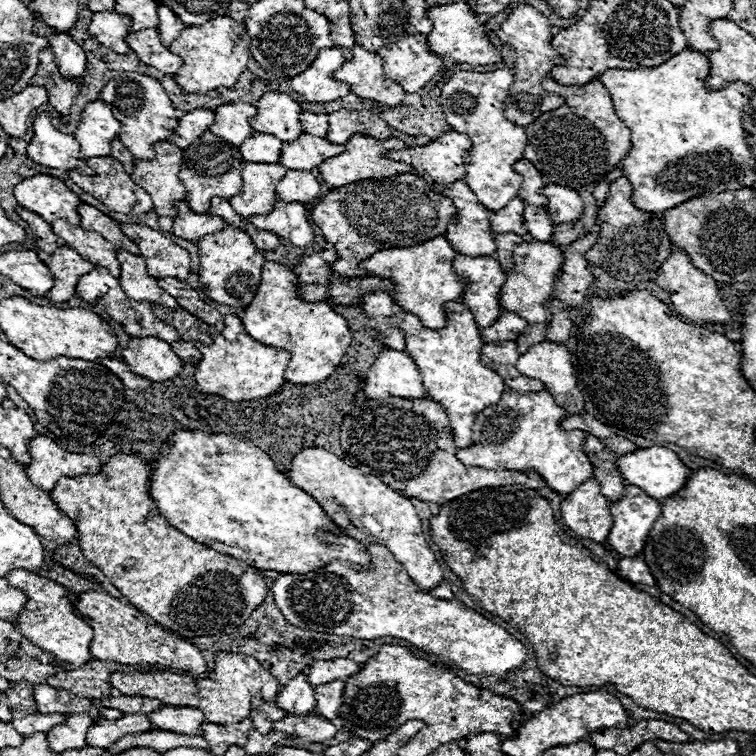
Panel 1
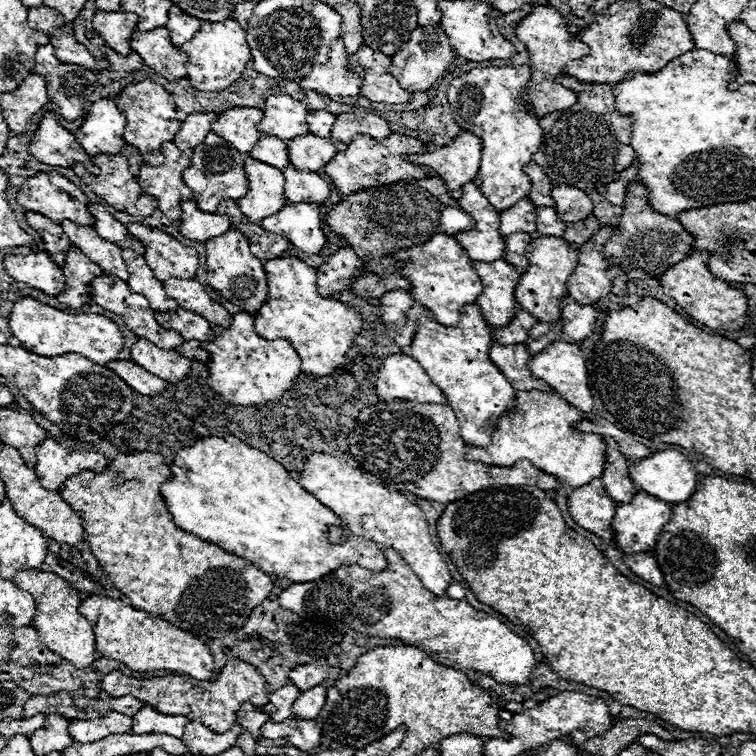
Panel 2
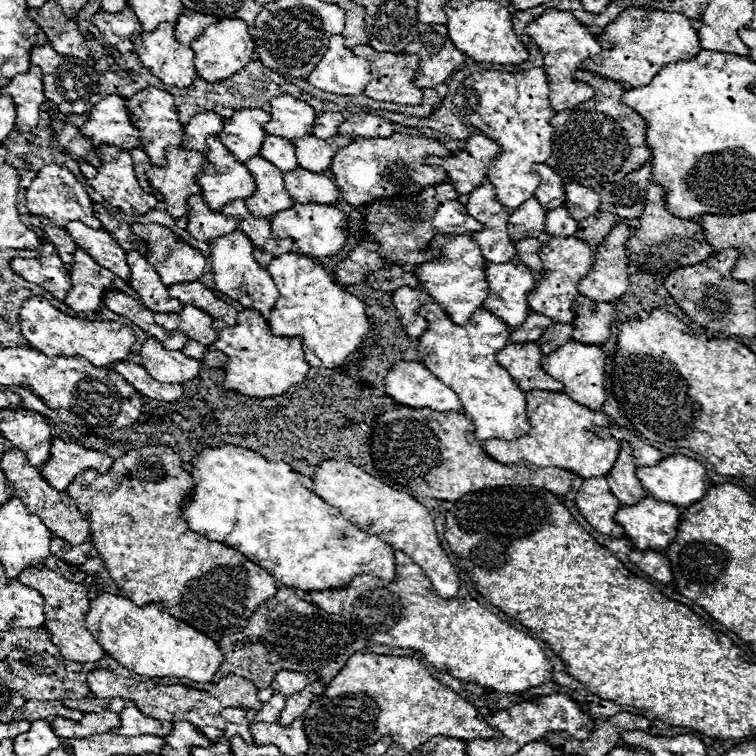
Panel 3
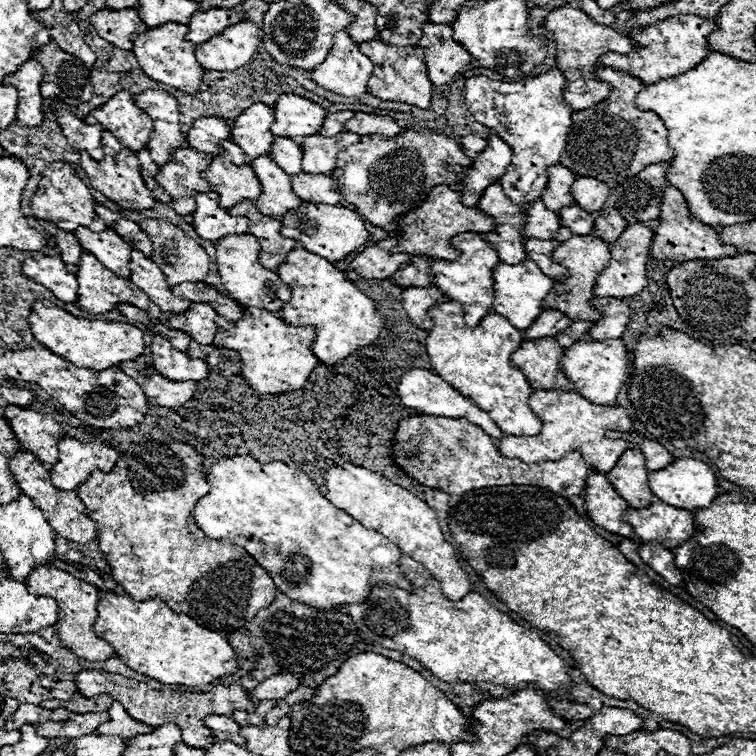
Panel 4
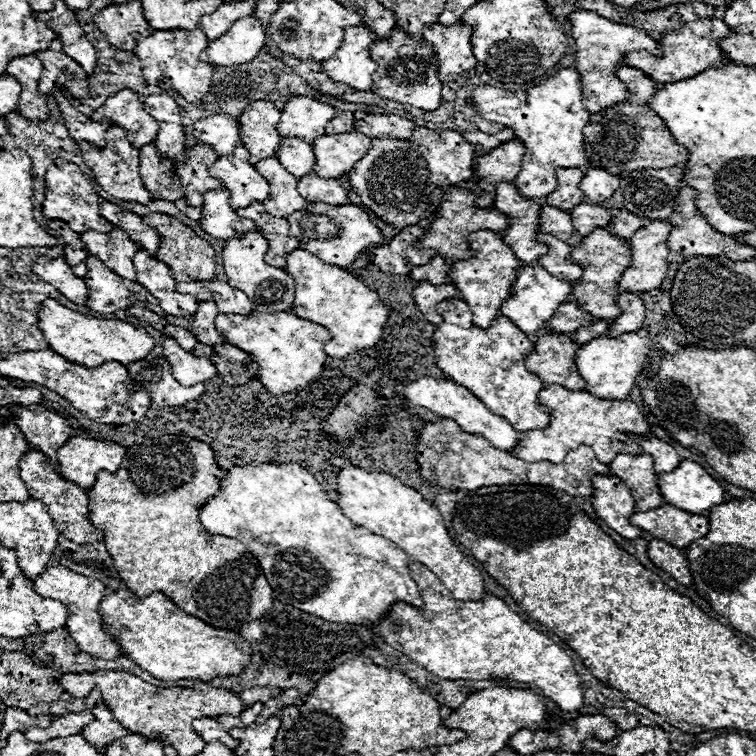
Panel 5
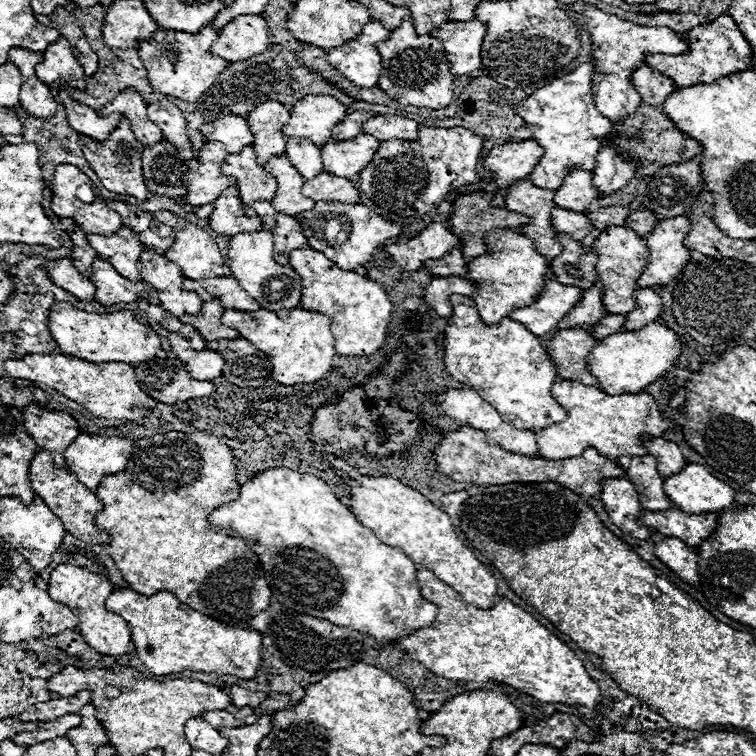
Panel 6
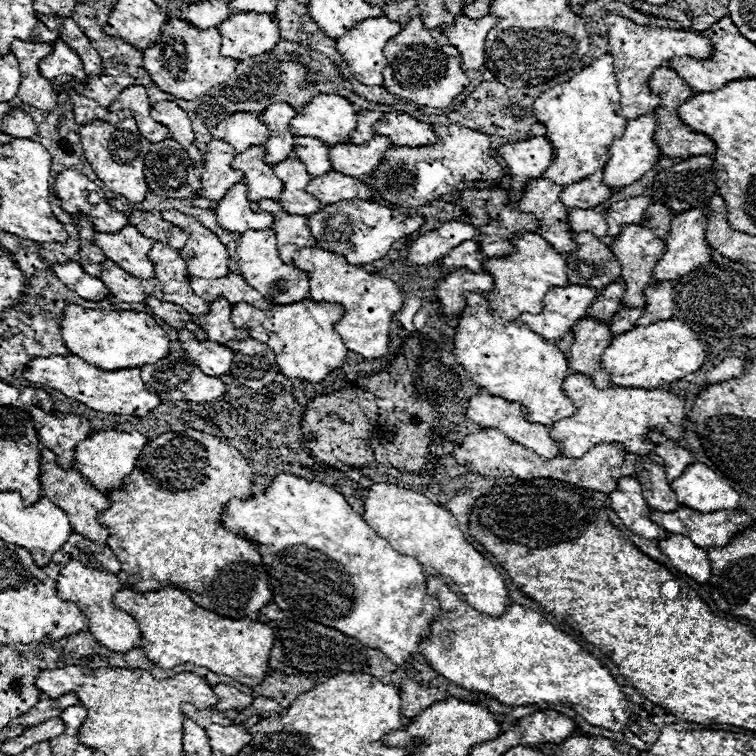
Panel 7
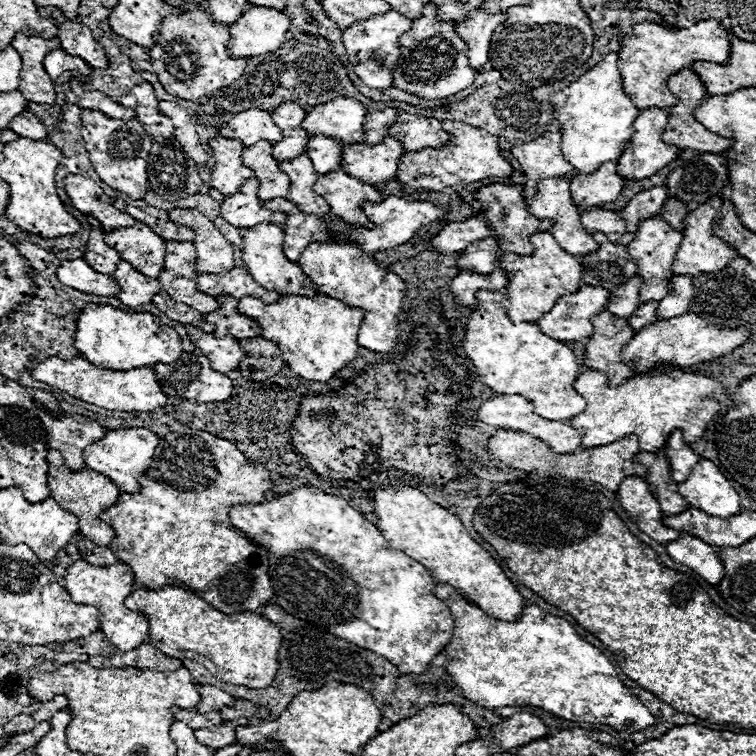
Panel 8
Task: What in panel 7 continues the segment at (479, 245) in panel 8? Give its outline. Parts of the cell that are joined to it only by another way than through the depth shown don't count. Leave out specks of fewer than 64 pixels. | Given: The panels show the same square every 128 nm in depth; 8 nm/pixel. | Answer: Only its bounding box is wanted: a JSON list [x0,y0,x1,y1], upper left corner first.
[440,240,484,274]

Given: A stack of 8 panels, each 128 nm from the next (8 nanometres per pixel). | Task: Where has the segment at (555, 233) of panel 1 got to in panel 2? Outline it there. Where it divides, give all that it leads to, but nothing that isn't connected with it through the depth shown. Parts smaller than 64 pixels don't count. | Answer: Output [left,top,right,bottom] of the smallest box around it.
[564,214,600,244]

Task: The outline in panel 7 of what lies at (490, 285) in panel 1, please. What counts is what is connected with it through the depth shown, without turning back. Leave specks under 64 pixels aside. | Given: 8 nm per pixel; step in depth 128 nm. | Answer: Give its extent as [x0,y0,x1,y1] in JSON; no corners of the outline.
[518,288,596,340]

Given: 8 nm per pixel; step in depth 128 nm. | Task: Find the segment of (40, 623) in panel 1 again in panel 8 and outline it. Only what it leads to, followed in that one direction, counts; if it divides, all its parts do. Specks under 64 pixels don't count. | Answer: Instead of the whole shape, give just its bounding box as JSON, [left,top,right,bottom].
[64,560,148,652]

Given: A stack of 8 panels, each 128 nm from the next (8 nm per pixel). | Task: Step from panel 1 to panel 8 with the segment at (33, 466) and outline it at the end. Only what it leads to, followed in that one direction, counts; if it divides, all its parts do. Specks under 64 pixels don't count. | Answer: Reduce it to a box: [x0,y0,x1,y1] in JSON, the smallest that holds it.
[84,428,160,492]

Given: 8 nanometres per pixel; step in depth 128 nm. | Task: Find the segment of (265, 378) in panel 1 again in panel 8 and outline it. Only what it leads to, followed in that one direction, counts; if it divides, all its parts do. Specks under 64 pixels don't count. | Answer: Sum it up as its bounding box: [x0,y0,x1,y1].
[238,294,364,380]

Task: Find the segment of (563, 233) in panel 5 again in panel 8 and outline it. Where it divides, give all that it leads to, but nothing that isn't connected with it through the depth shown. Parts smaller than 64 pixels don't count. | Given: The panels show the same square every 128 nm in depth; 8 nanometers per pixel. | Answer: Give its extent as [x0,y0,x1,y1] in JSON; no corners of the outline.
[580,210,626,240]

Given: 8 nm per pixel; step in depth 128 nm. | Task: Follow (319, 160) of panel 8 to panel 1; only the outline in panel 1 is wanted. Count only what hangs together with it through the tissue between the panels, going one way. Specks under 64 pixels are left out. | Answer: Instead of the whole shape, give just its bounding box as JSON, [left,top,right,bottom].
[240,132,284,164]

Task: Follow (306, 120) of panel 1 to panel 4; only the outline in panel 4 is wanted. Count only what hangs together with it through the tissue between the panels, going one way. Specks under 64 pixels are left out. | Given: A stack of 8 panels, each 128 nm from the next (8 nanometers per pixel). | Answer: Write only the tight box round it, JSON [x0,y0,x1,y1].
[320,112,354,136]

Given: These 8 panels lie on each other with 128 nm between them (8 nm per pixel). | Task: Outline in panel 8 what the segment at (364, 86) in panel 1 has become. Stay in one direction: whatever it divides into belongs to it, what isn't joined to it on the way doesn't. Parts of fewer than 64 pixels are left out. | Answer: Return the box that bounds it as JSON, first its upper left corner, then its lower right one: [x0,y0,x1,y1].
[392,4,474,100]

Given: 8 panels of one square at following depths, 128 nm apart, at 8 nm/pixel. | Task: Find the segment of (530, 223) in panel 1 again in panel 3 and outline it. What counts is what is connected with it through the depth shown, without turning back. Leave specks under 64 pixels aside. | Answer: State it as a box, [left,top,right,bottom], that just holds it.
[544,208,578,236]

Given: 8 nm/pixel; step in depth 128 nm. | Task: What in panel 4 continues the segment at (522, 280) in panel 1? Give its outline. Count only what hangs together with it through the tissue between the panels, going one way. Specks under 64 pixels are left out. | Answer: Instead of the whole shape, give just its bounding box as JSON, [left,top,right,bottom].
[544,234,610,322]

